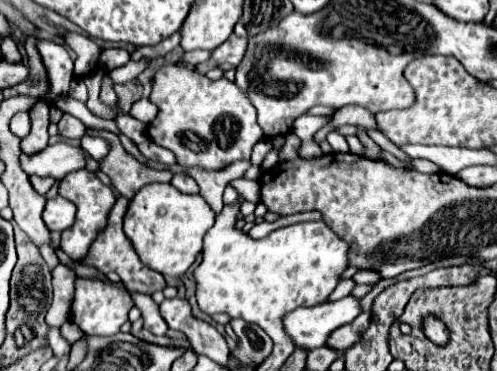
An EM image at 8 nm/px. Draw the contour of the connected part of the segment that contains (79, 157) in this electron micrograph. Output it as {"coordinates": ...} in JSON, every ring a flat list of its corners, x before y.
{"coordinates":[[55,143,41,155,21,155,21,165,27,175,63,179,67,173,85,167,85,151,69,143]]}

